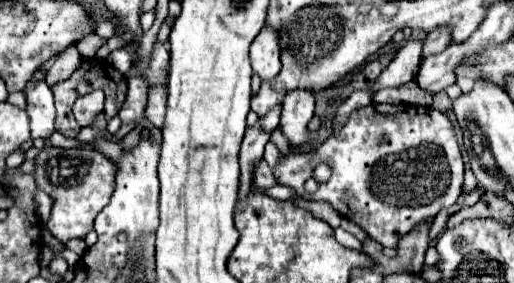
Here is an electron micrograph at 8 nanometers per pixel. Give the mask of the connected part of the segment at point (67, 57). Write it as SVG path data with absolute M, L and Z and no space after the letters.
M74 46L66 48L66 50L58 56L58 60L54 62L54 66L46 72L46 82L48 82L48 86L56 84L56 80L62 80L62 78L70 76L70 74L76 70L76 66L80 66L80 62L82 62L80 52L78 52Z

